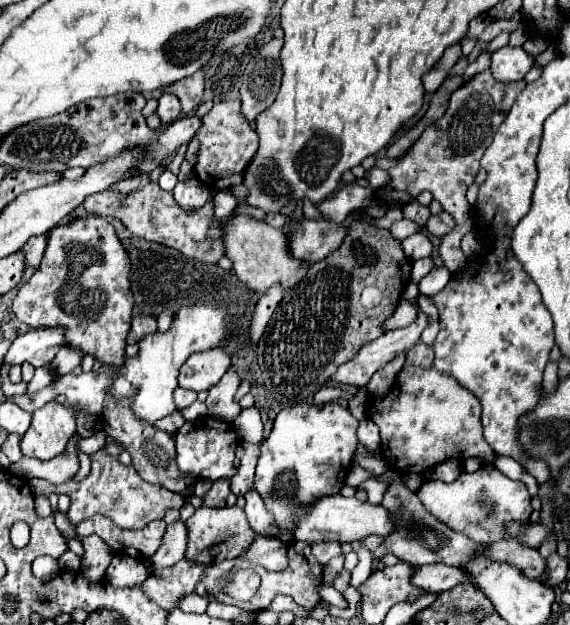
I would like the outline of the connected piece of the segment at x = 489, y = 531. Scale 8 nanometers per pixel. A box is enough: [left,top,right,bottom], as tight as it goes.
[417,465,533,543]

